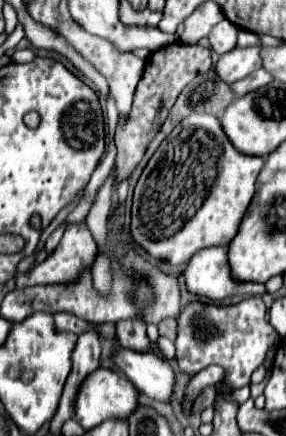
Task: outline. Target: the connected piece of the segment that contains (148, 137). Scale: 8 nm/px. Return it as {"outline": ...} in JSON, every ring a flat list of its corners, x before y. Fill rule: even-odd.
{"outline":[[174,42,172,46,164,46,164,50,156,50,146,58,146,70,138,82,132,108,126,118,118,120,118,126,114,132,114,144,118,150,116,164,114,164,114,180,116,180,114,186,118,186,122,180,130,178,130,174,142,160,148,144,160,130,164,118,168,116,168,110,174,106,176,98,184,90,184,86,188,82,192,82,198,74,208,72,210,66,212,66,210,48,200,46,200,44,190,46,190,44],[164,108,166,108,166,112,164,112]]}

